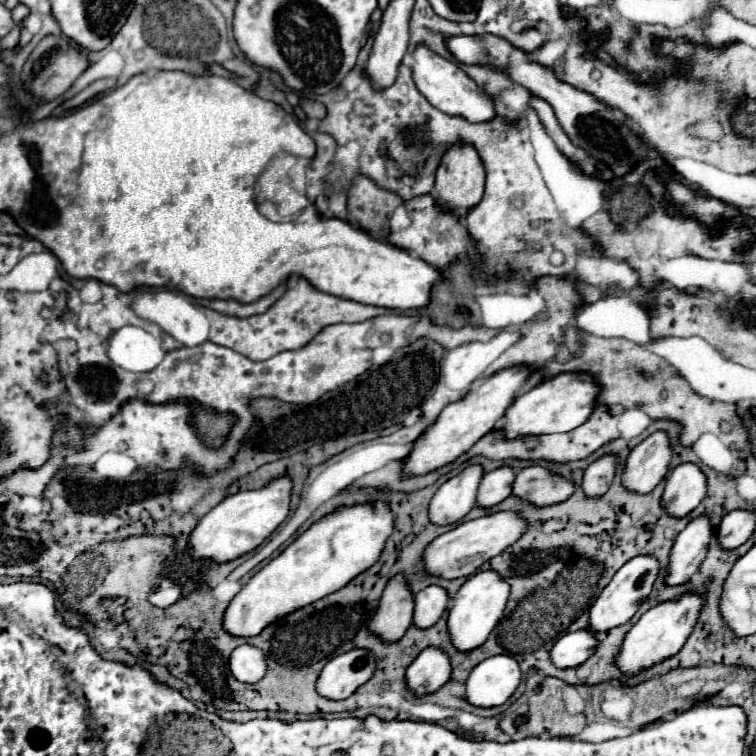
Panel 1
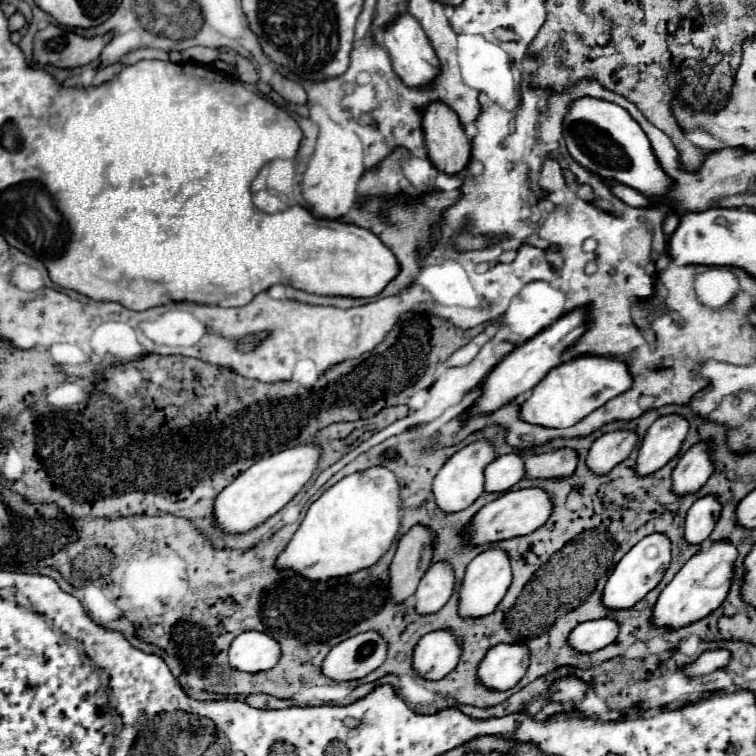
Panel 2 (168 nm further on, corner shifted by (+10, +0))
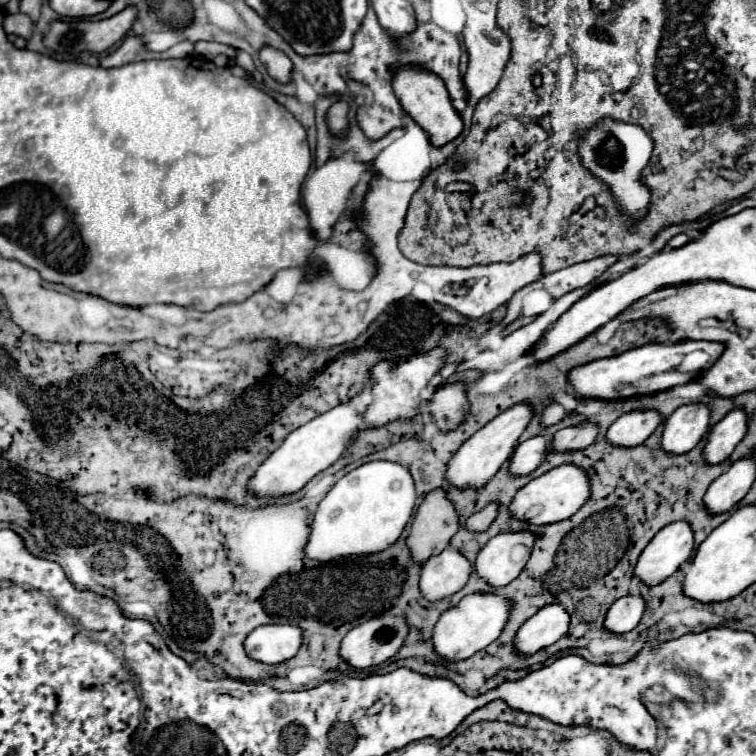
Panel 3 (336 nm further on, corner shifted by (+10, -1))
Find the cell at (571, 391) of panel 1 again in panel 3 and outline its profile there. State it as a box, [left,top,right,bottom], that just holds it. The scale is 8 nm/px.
[568,340,724,400]

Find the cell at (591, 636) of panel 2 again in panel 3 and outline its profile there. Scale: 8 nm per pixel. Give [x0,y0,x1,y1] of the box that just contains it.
[602,594,646,634]

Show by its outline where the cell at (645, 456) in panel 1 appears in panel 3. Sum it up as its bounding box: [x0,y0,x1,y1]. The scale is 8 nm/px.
[662,404,710,456]

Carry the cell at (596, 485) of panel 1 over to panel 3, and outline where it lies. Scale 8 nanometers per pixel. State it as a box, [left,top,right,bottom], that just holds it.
[606,410,662,448]

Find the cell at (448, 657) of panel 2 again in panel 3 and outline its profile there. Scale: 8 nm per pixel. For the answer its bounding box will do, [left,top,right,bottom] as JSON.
[430,594,508,662]

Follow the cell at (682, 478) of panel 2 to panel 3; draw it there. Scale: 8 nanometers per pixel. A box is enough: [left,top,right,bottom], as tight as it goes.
[702,410,748,464]

